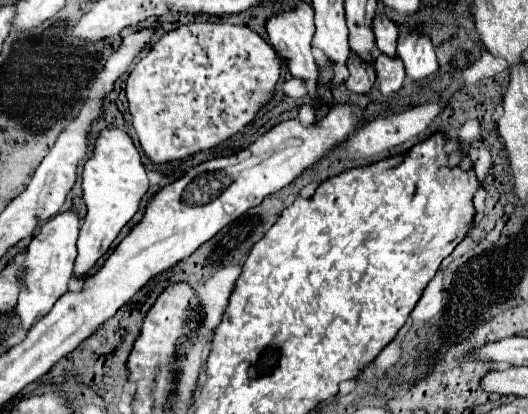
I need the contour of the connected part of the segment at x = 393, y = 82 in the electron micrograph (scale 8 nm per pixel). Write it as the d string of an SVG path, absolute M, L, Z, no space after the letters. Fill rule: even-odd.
M379 54L375 60L375 72L377 72L379 90L385 98L389 98L393 92L397 92L403 86L405 70L403 70L399 56Z

